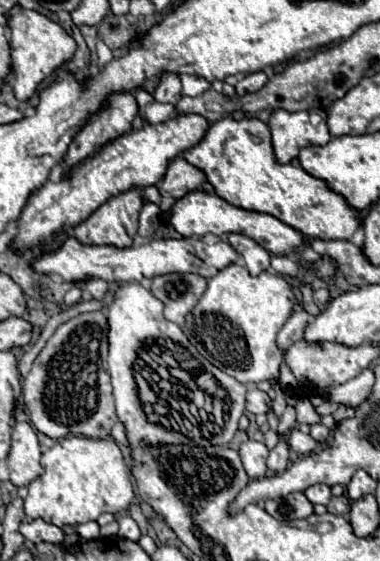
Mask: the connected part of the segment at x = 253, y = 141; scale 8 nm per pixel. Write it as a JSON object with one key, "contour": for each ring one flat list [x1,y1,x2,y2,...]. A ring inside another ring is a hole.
{"contour":[[231,115,213,123,201,143,187,149,183,159,205,173,215,193,235,207,261,211,299,229,307,237,351,239,361,227,357,211,351,209,341,195,331,191,325,181,311,177,297,165,281,165,273,157,271,133,259,119,235,121]]}

